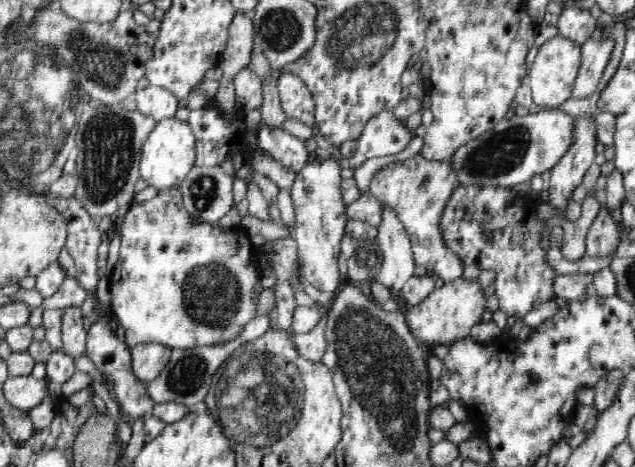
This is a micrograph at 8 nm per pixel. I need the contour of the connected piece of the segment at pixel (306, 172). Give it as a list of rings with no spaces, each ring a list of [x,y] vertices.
[[[323,160],[307,164],[299,173],[290,195],[295,207],[295,241],[299,245],[299,260],[311,286],[334,295],[343,282],[338,267],[340,245],[347,224],[346,201],[342,197],[341,164]]]

